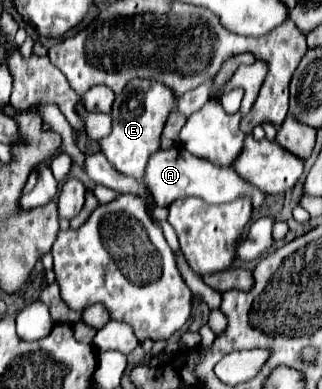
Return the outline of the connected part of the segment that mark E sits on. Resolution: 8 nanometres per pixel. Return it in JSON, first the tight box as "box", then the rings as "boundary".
{"box":[98,79,174,187],"boundary":[[[134,79],[128,83],[128,87],[116,95],[116,101],[112,105],[112,133],[98,141],[100,153],[118,169],[118,173],[134,177],[144,187],[144,169],[148,163],[148,157],[160,149],[160,133],[166,123],[168,113],[174,107],[174,95],[170,89],[156,81],[140,81]]]}

